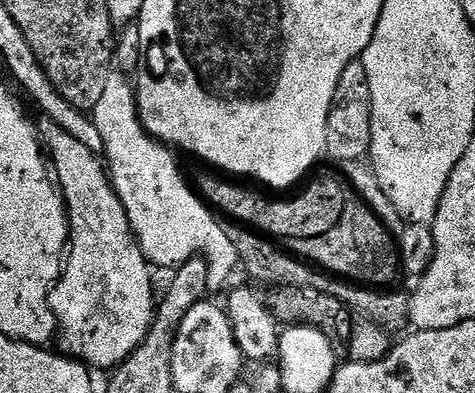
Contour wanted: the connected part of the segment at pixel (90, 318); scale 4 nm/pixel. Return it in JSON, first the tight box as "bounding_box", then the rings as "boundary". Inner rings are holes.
{"bounding_box":[41,126,157,370],"boundary":[[[54,126],[42,129],[41,140],[49,153],[49,164],[67,209],[69,225],[69,247],[65,252],[63,271],[59,281],[51,289],[49,301],[58,328],[58,351],[92,369],[114,370],[145,339],[155,320],[157,296],[151,293],[152,269],[149,267],[147,257],[139,249],[135,234],[131,231],[131,224],[127,221],[123,204],[100,159],[65,130]]]}

